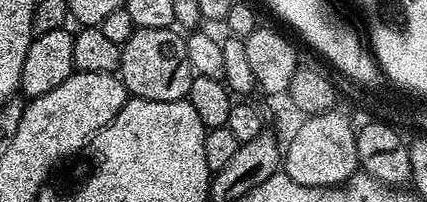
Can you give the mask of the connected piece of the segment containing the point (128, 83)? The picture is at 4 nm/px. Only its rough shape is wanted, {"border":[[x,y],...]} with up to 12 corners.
{"border":[[137,28],[119,77],[134,98],[184,102],[186,35]]}

